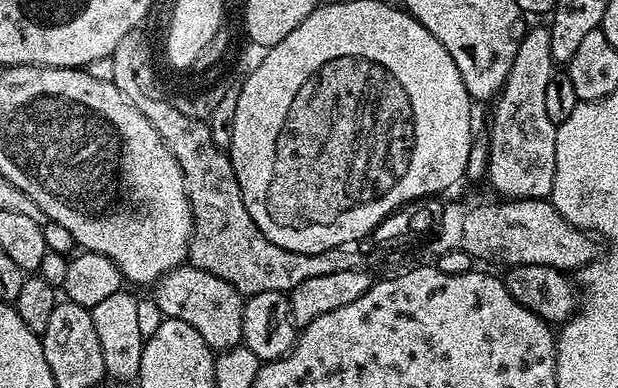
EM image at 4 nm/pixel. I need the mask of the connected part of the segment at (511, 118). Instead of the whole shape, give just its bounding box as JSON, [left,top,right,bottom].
[487,27,557,201]

